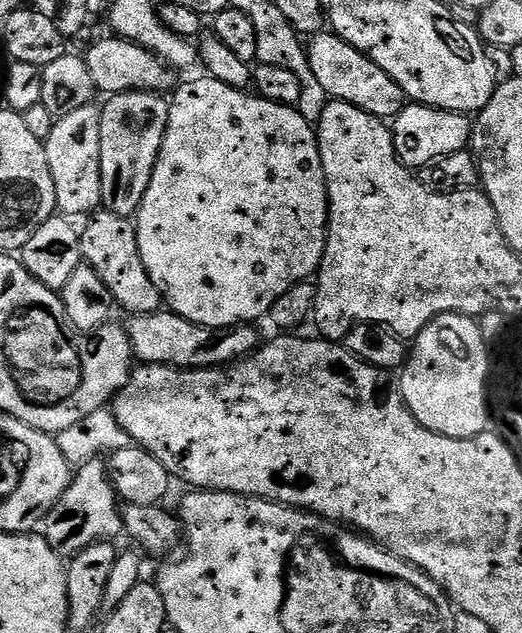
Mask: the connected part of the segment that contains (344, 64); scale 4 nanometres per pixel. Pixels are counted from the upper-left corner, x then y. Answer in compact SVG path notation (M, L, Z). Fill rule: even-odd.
M320 32L308 42L305 53L309 60L309 68L313 76L317 76L317 84L325 88L328 99L348 102L369 112L374 118L384 120L394 120L402 112L405 105L403 90L395 83L393 76L377 68L377 64L373 64L369 56L353 48L353 44L349 44L334 32Z

